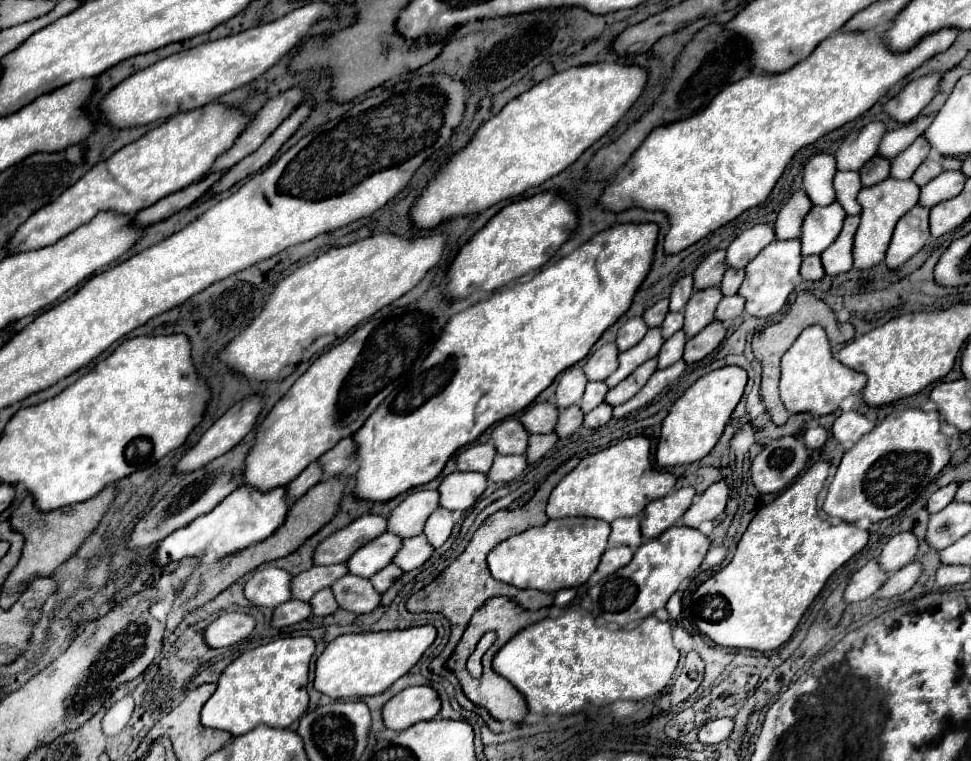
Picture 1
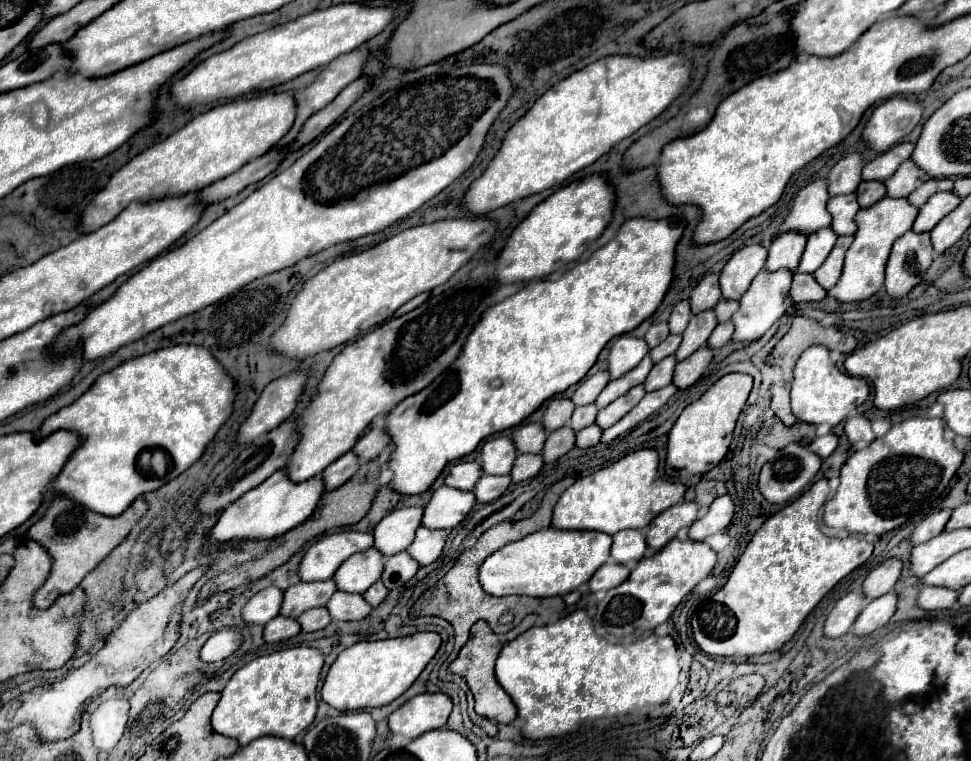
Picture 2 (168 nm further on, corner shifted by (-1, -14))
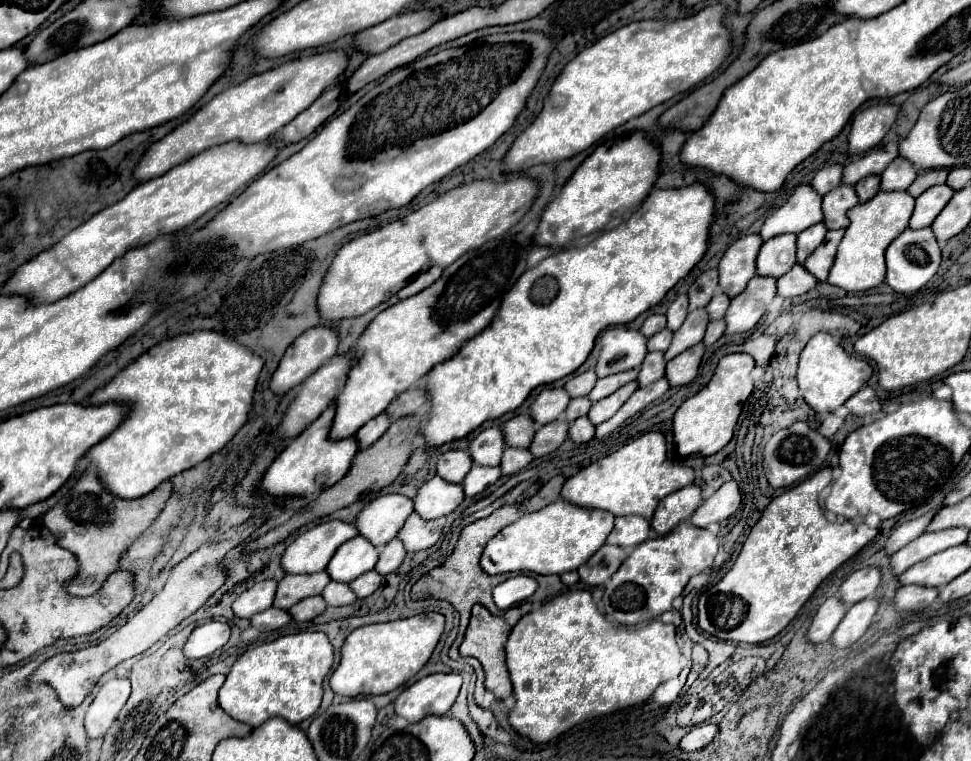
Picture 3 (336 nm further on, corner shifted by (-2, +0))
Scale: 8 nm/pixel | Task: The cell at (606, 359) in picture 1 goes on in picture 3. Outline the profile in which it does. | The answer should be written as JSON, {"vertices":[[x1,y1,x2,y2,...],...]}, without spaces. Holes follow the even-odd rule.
{"vertices":[[591,369,591,371,585,371,585,373,569,379,569,381,565,383,565,391,567,391,573,399,575,399,575,397,583,397,583,395,587,395,587,393,593,389,595,381,597,381,597,375,595,375,595,371]]}

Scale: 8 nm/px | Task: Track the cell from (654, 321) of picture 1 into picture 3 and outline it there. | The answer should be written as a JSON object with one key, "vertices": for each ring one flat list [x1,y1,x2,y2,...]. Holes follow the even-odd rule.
{"vertices":[[651,315,645,319,643,327,641,327,641,333,645,337,653,337,655,333,659,333,661,329,665,329,665,315]]}

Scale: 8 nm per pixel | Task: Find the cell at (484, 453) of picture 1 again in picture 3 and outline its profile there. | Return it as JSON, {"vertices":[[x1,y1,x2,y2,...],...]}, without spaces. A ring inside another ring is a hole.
{"vertices":[[447,451,437,459,437,475,449,483,461,483,463,477,473,467,473,461,467,451]]}

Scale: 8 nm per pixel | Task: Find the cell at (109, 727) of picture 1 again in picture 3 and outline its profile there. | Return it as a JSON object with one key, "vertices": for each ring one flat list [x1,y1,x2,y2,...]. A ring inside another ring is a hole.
{"vertices":[[111,679,95,695,85,715,85,729,89,739,103,737,111,723,117,719,121,707,131,693,129,679]]}

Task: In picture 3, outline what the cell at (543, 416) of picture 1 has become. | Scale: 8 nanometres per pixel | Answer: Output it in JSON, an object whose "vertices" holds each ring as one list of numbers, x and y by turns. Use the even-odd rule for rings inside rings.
{"vertices":[[515,415,509,421,505,421,501,429,503,429,503,437,507,441,507,447,527,449,535,435,535,425,529,415]]}

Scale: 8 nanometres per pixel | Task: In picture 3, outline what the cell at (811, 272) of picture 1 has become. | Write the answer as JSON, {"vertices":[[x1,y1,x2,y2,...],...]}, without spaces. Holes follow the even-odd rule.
{"vertices":[[797,263,789,273,777,279,777,295,791,299,791,297,811,291,815,285,817,285,817,279,811,273,807,273,803,265]]}

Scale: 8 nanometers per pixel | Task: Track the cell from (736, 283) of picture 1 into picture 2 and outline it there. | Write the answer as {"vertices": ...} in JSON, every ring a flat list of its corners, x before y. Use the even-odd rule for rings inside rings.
{"vertices":[[720,299,718,301,718,305,714,307,714,311,716,311,716,317,718,317,718,321,720,323,724,323,724,321,728,321,736,311,738,311,738,307,740,307,740,303,738,301,728,301,728,299]]}

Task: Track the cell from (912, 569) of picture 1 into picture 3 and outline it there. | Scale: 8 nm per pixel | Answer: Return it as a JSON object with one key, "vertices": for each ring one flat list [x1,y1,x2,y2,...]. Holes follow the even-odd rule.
{"vertices":[[869,597,865,601,859,601,855,607,851,607,845,613,845,617,841,619,839,627,835,629,835,633,831,637,831,643,839,649,851,647,867,631,867,627,871,625,871,619,877,611,877,605,879,605,879,601]]}

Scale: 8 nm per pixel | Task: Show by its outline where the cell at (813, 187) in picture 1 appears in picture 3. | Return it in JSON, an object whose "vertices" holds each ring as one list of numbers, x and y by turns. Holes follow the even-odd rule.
{"vertices":[[801,185,787,199,783,207,779,207,767,221,763,223,759,235,763,241,783,235,783,233,801,233,807,227,821,223,821,197,811,189,811,185]]}

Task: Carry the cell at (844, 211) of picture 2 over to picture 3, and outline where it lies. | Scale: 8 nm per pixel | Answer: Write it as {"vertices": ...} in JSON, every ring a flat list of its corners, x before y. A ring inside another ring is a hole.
{"vertices":[[839,185,823,197,823,223,827,229,847,229,849,219,847,211,859,203,859,197,853,187]]}

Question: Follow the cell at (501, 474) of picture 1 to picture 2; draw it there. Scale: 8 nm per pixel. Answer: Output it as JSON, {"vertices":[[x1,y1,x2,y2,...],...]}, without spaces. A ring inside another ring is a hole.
{"vertices":[[482,475,482,479,476,483,474,487,474,495,476,495,476,501,478,503,490,503,490,501,496,501,500,499,506,489,510,487,512,479,510,475]]}

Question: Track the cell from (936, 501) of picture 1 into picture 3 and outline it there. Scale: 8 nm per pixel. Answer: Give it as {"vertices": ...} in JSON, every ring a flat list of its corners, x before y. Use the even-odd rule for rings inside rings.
{"vertices":[[935,509,935,511,929,511,927,515,923,515,923,517,919,517,919,519,913,519,913,521,907,521,907,523,895,527,893,533,891,533,891,537,889,537,887,543,883,545,883,551,885,551,887,555,893,555,893,553,899,551,901,547,905,547,909,541,917,539,921,533,925,533,925,527,929,525,929,521,931,521,931,517,933,517,935,513,937,513,937,509]]}

